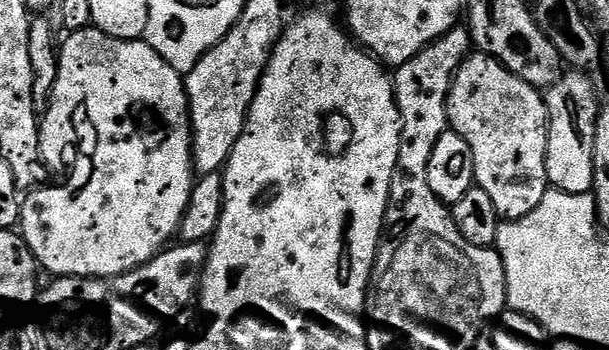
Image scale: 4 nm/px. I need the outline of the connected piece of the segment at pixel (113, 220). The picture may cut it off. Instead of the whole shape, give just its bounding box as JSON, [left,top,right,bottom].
[21,26,197,278]

